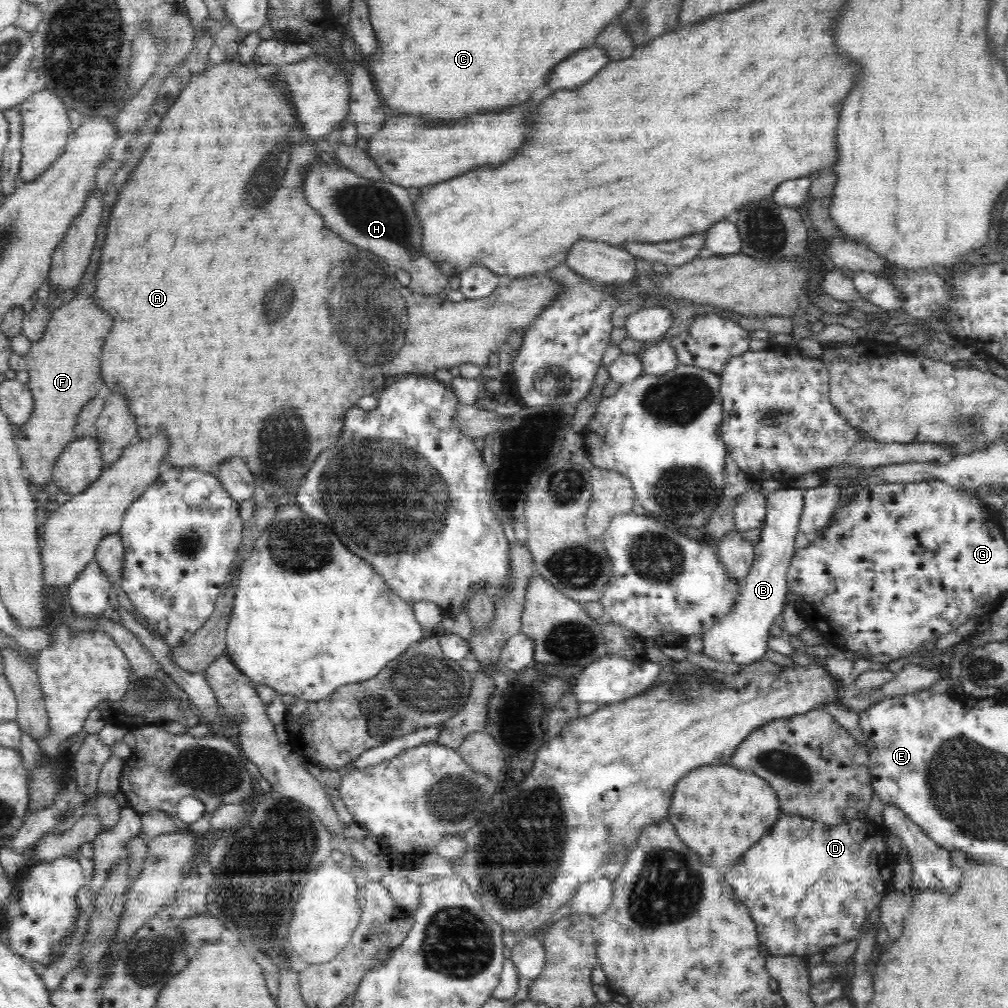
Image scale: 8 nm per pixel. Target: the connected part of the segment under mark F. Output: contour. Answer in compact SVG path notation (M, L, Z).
M79 294L54 310L43 337L33 343L24 355L29 375L27 385L35 407L24 424L14 427L15 441L21 462L28 470L26 479L37 495L38 487L50 483L52 469L64 447L75 439L74 426L78 414L102 386L100 356L110 328L112 318L104 316L102 310L94 306L90 296Z

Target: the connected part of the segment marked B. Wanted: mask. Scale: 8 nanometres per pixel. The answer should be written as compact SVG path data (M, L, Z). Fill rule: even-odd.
M798 487L781 488L766 496L767 515L762 524L761 538L754 546L754 560L750 572L744 578L737 604L729 616L720 618L703 635L702 654L720 662L752 664L763 658L768 649L770 628L776 626L776 616L784 610L788 587L790 562L795 554L794 540L798 532L804 497Z

